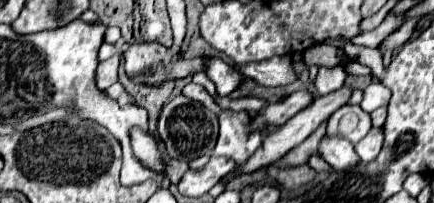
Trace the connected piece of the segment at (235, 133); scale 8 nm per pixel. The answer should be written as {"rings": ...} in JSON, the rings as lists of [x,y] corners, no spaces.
{"rings":[[[225,109],[219,115],[219,123],[221,123],[221,133],[213,155],[233,159],[237,165],[241,165],[261,145],[263,137],[259,133],[247,133],[249,127],[247,111],[235,113]]]}

